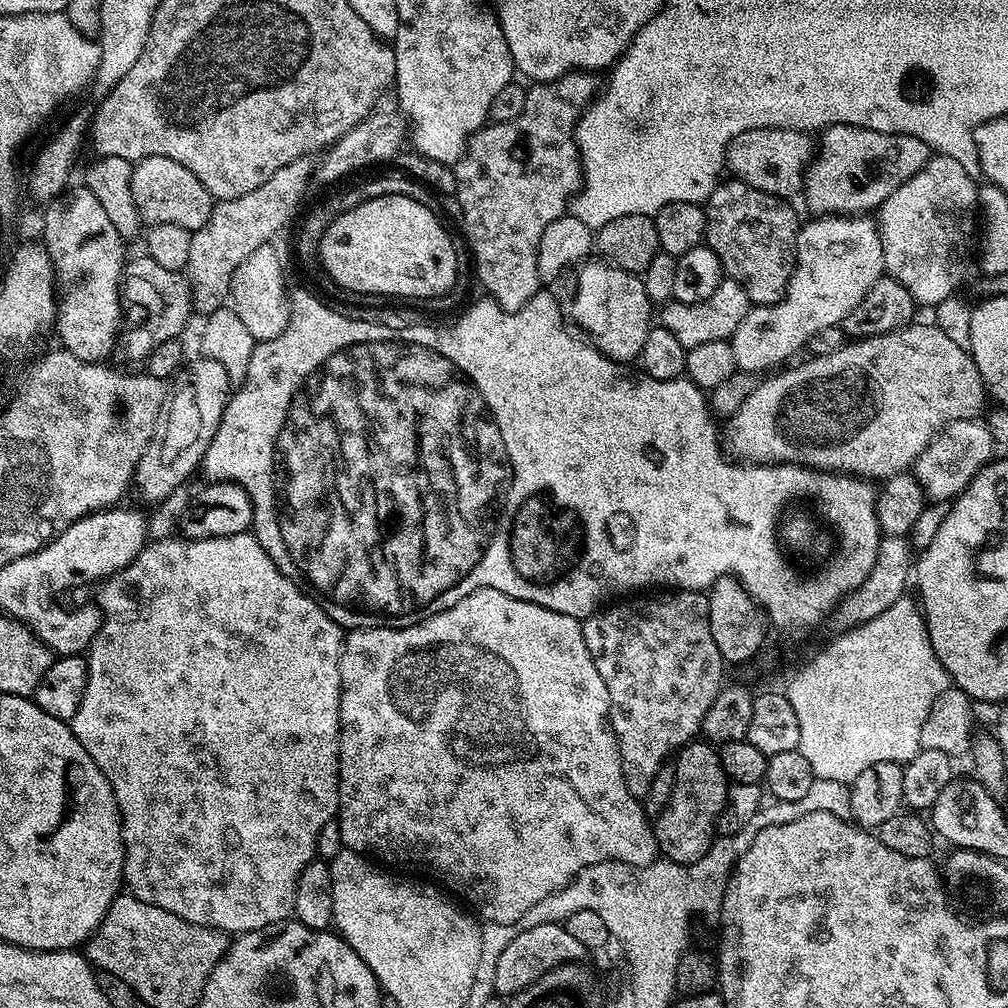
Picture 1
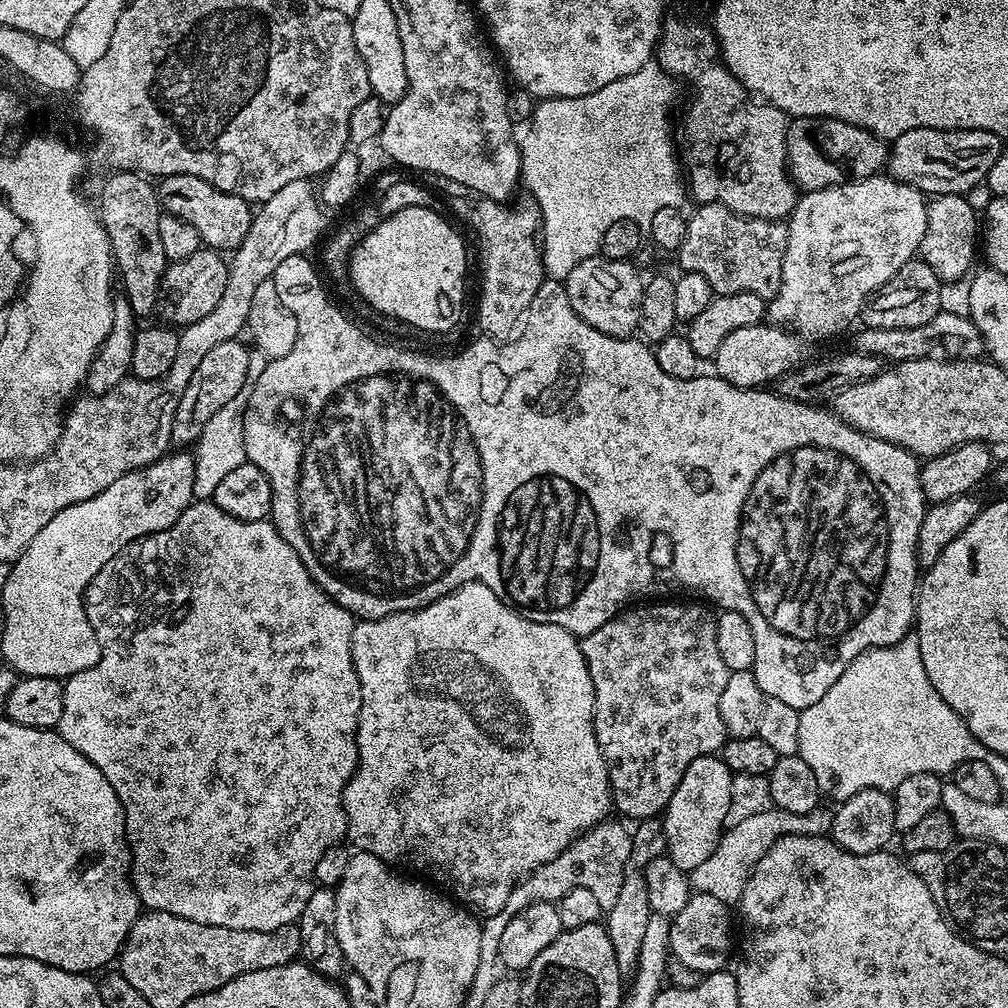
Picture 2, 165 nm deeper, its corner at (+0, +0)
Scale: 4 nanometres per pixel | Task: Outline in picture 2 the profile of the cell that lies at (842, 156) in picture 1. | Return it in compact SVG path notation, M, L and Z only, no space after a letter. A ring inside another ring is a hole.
M919 128L906 130L888 149L887 175L906 186L914 186L925 197L963 196L987 181L990 166L998 162L1001 137L973 128Z

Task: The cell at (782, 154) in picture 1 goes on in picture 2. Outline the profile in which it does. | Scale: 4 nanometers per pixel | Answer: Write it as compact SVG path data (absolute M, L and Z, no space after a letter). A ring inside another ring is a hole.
M801 116L788 125L786 134L786 154L788 155L788 174L797 189L804 192L817 192L826 182L836 182L844 178L858 180L856 162L852 158L850 146L842 144L842 132L846 122Z

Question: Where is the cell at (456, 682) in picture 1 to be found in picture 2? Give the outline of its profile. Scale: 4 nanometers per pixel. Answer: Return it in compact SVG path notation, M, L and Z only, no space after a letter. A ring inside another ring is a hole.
M478 581L463 584L450 594L412 612L395 612L377 620L360 620L352 631L352 661L362 690L360 721L356 731L358 762L356 773L344 786L344 812L348 815L347 839L353 849L374 854L393 866L409 864L411 871L433 876L463 907L481 917L498 914L518 881L558 858L590 828L603 824L613 811L608 767L594 734L594 682L580 649L580 640L562 626L534 622L502 602L490 586Z

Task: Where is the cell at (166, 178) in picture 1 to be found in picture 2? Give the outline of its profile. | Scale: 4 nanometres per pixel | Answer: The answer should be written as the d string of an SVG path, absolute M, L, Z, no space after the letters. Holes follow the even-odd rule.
M174 174L163 177L158 184L160 207L169 216L182 218L182 222L190 222L194 230L198 230L201 245L207 246L221 254L231 253L244 241L252 225L254 208L241 197L216 189L210 182L202 182L202 178L194 178L190 174Z

